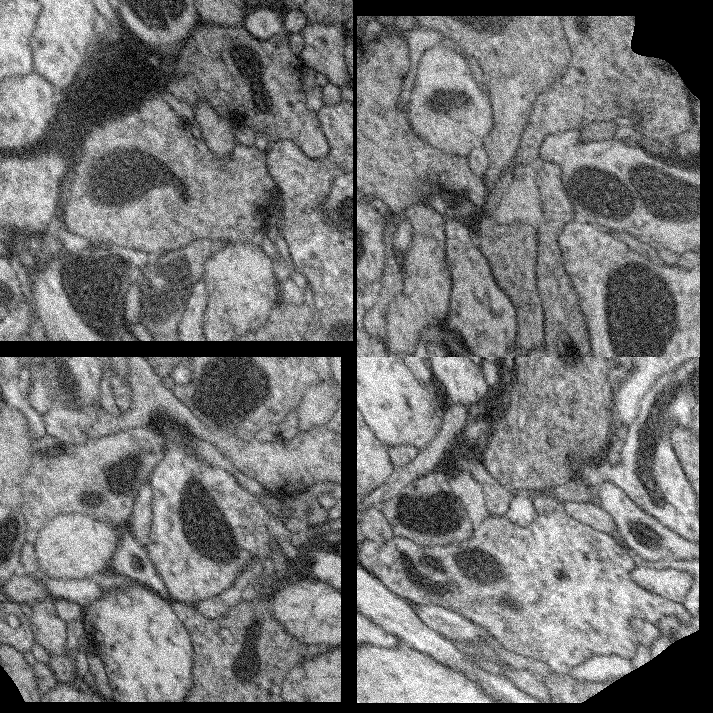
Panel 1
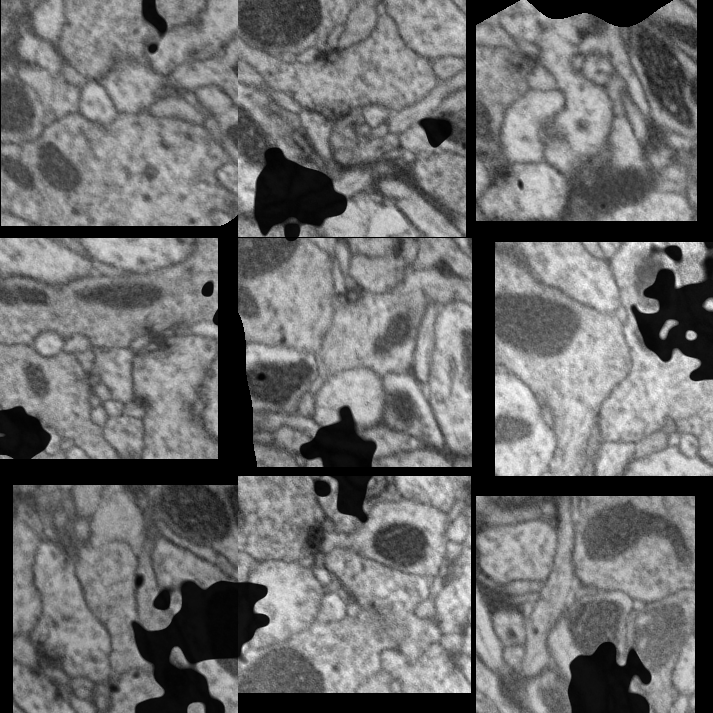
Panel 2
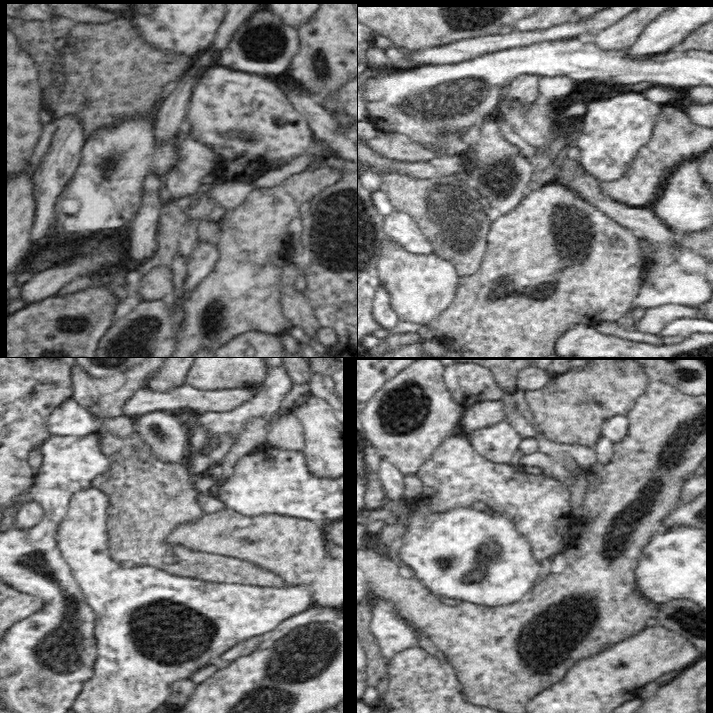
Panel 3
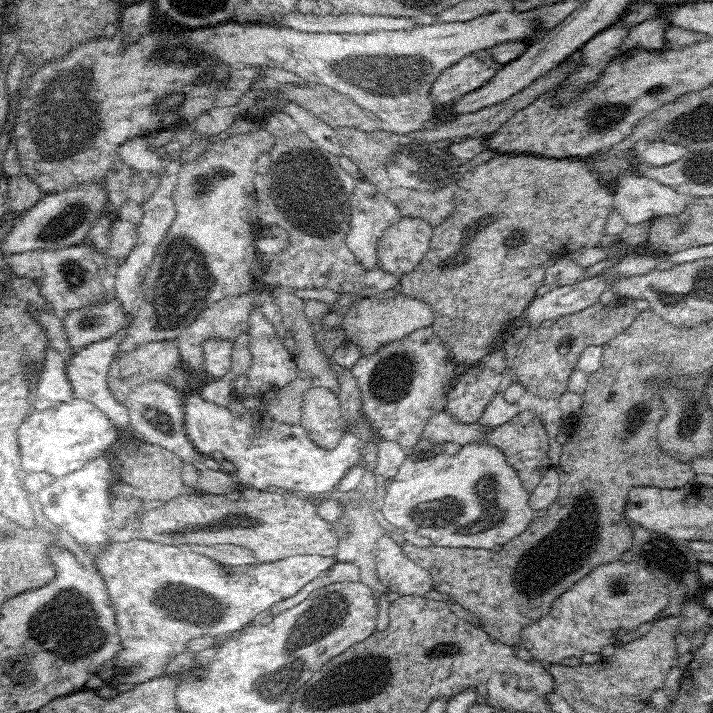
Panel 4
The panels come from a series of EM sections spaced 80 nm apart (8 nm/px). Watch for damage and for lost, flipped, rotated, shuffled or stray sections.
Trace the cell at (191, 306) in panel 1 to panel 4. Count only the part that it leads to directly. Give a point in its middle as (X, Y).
(373, 211)

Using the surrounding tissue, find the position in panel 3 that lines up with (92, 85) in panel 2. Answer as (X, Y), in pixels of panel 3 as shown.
(88, 429)

